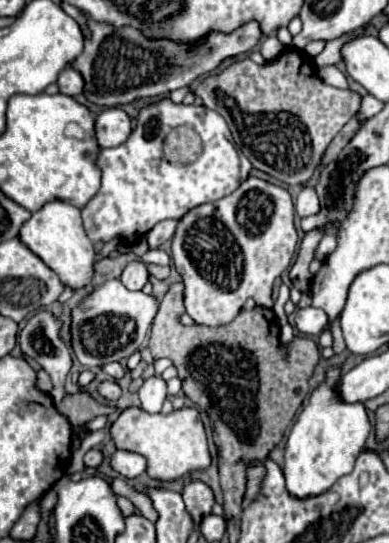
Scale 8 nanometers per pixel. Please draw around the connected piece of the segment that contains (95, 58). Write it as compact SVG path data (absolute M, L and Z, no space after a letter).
M88 17L88 27L92 31L92 39L86 39L84 51L72 67L78 69L86 81L86 99L104 107L132 103L138 97L166 95L178 87L190 85L202 73L214 71L226 57L252 51L262 37L260 27L254 21L228 35L212 33L196 47L176 45L174 41L152 41L146 39L138 29L104 25L92 17Z

